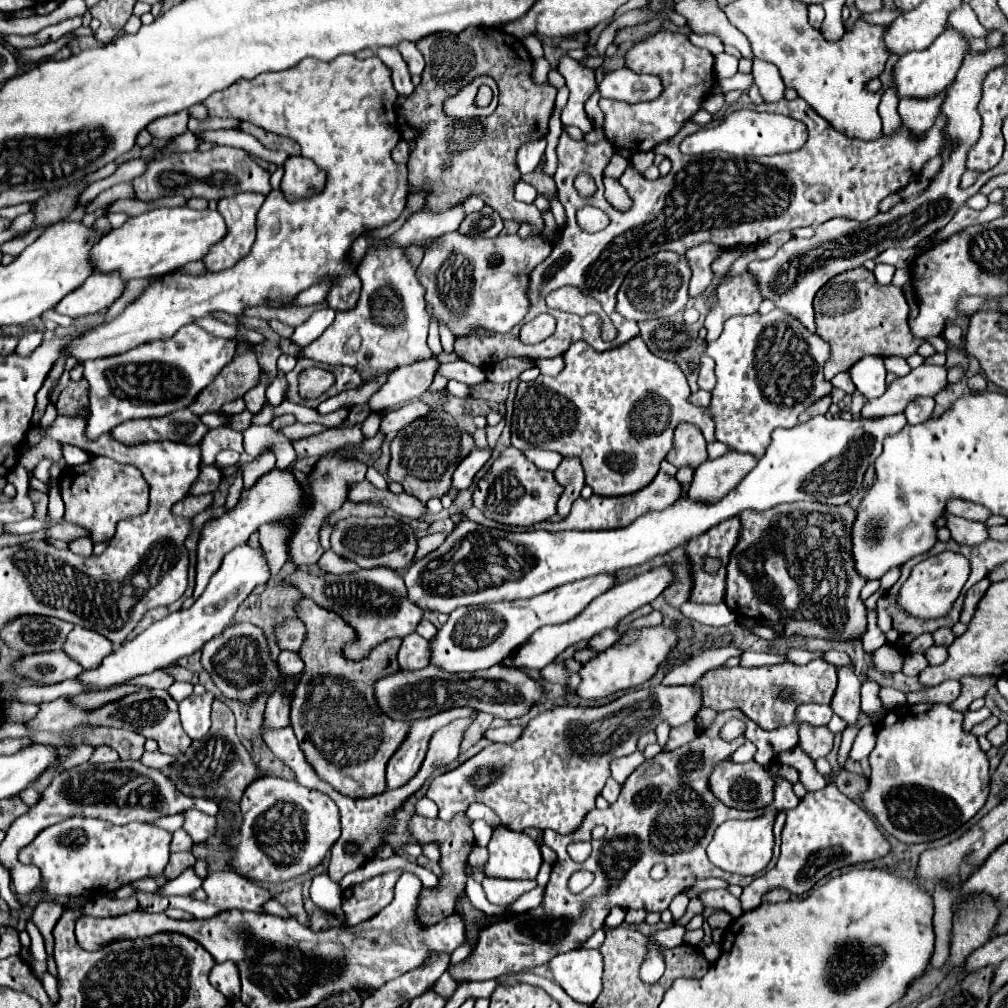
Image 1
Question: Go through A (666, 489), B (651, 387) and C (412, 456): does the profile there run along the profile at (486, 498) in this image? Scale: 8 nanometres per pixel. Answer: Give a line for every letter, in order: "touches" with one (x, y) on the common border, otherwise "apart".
A: touches (548, 519)
B: touches (516, 448)
C: apart

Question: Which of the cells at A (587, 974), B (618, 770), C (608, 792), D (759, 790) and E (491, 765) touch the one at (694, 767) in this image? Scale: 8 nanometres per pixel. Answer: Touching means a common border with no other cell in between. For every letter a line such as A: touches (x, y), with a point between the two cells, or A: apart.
A: touches (565, 952)
B: touches (634, 771)
C: touches (618, 795)
D: touches (719, 799)
E: touches (573, 831)

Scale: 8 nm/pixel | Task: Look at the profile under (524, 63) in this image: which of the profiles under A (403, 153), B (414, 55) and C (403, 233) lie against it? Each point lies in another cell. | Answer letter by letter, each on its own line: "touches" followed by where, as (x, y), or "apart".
A: touches (411, 153)
B: touches (423, 57)
C: touches (456, 205)

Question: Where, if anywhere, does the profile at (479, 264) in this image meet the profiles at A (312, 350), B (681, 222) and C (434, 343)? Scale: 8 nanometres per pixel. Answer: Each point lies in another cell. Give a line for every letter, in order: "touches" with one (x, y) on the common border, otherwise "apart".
A: touches (421, 284)
B: touches (529, 276)
C: touches (432, 311)

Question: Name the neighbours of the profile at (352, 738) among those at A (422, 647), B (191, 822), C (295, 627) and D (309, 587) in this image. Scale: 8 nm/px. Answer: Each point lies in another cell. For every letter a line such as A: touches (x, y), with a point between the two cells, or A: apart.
A: touches (397, 653)
B: apart
C: touches (303, 641)
D: touches (356, 633)

